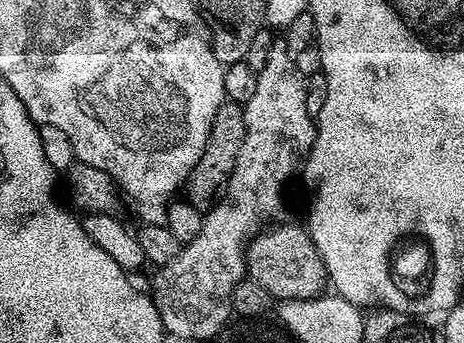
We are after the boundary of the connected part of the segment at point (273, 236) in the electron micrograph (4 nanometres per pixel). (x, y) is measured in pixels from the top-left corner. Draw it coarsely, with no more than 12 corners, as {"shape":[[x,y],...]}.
{"shape":[[309,229],[247,245],[249,277],[274,300],[319,297],[328,273]]}

